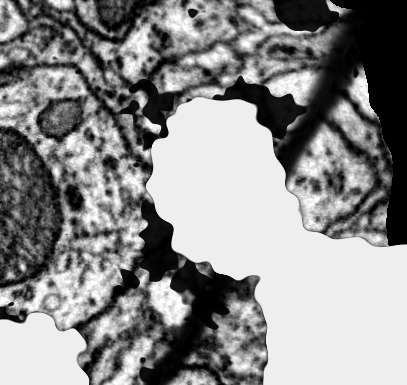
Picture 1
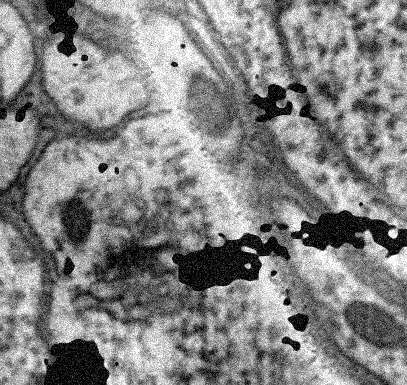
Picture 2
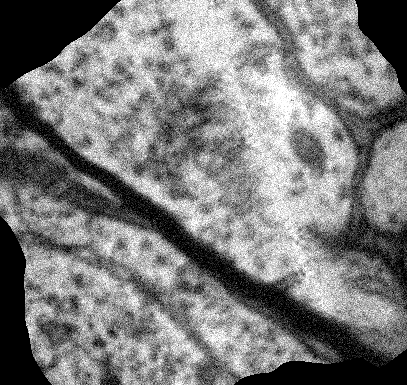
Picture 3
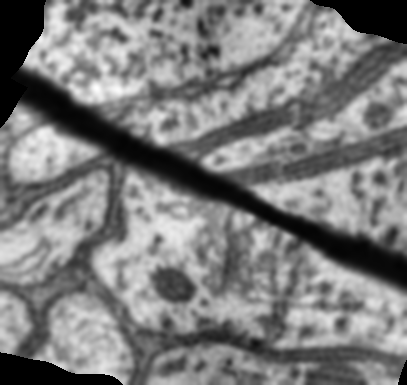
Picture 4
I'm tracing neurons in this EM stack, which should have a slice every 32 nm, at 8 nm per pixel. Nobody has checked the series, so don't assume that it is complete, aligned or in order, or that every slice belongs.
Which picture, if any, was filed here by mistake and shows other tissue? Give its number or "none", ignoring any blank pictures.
1

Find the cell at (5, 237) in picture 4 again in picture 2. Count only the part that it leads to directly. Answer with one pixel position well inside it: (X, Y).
(89, 86)

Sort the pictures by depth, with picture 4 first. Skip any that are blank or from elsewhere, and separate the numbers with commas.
4, 3, 2

